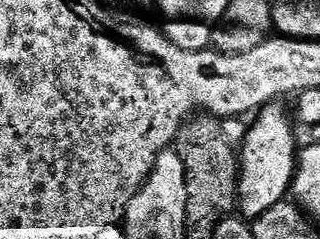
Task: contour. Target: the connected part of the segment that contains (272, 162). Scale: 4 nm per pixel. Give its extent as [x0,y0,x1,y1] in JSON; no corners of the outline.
[236,103,296,219]

